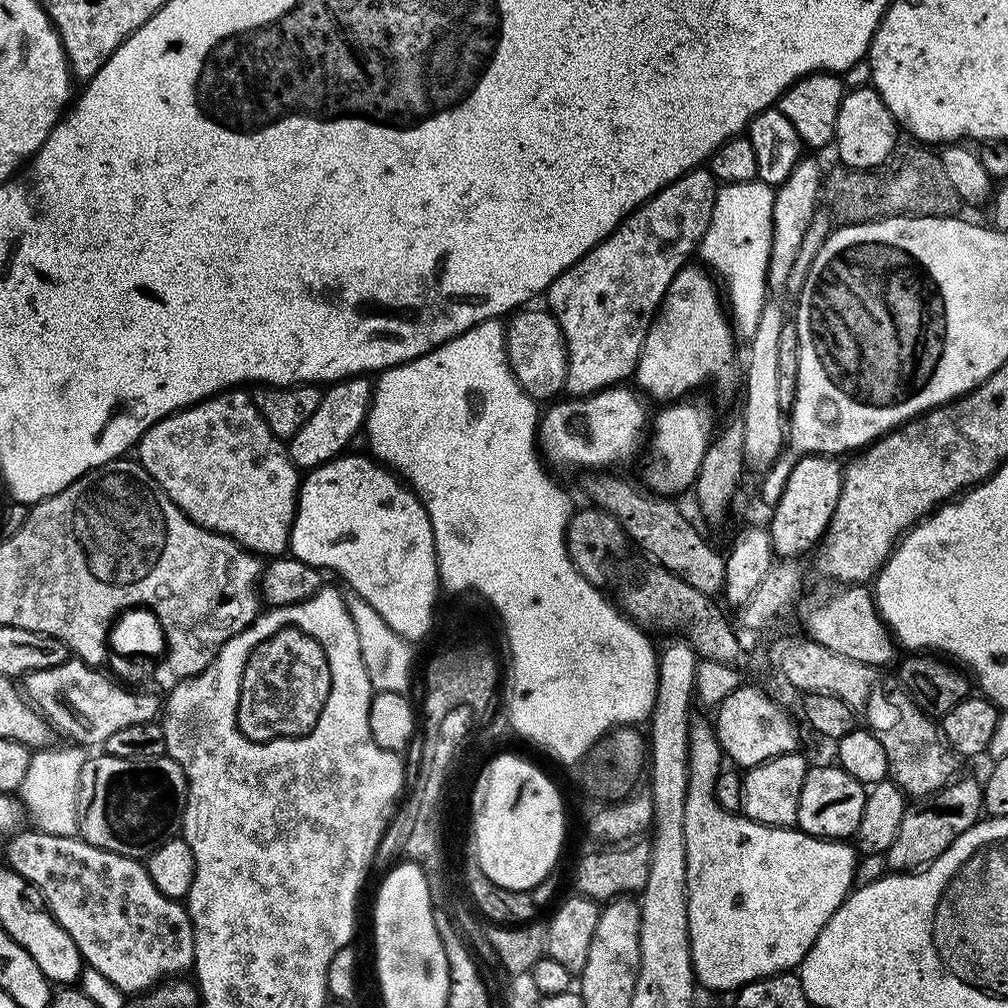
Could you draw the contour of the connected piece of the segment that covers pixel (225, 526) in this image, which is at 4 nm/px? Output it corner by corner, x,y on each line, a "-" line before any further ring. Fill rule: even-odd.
225,390
215,396
208,397
207,400
202,400
198,404
192,404
189,408
182,408
180,411
172,413
171,416
154,422
154,426
150,426
150,430
146,430
144,435
140,437
138,451
140,451
138,463
149,472
158,486
166,492
170,499
194,523
198,523
202,527
208,528
209,531
216,532
218,535
226,535
236,540
241,547
256,553
260,558
283,557
289,551
292,542
292,523
296,517
296,500
300,497
300,482
302,476
290,458
287,443
276,437
270,430
270,426
266,426
262,414
258,414
258,406
247,391

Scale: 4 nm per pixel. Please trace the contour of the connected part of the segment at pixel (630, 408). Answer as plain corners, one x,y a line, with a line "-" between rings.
613,386
611,388
604,388
601,392
594,392
590,396
583,398
567,398
568,400
561,399
559,402
553,403
552,408
548,413
541,415
538,420
538,448
541,453
548,452
548,456
556,464
581,464
582,467
588,468
586,470
608,470
611,469
611,464
624,464
636,451
640,448
640,439
645,439
646,429
650,424
650,412
648,416
648,408
643,404
645,401
642,399
639,391
633,390
628,386

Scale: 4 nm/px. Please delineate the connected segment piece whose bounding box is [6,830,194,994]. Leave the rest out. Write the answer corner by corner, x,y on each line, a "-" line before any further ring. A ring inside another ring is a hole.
37,830
17,831
9,836
7,867
16,871
39,890
52,917
74,938
85,965
103,974
122,993
144,992
155,989
169,978
179,977
193,967
194,930
187,907
172,900
150,878
147,867
131,856
114,854
88,844
79,835
59,836

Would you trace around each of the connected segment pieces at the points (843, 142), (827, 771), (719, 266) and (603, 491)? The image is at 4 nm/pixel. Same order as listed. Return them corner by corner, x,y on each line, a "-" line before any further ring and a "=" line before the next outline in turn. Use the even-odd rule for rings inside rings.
854,88
845,91
844,101
838,110
838,126
834,149
840,155
839,163
846,168
873,168
882,162
898,146
896,140
898,125
890,114
886,102
877,94
875,88
=
828,764
822,765
821,768
809,767
806,782
802,782
802,794
798,802
798,818
795,827
808,836
818,836
822,840
847,841
855,837
858,822
862,822
862,806
866,806
867,797
865,785
855,780
846,769
839,766
831,768
=
757,179
741,184
723,185
716,194
710,226
704,239
700,241
698,256
705,260
703,263
719,277
722,284
724,279
723,287
730,301
730,316
737,333
751,333
762,314
764,301
770,295
768,255
772,245
773,195
773,185
764,184
=
594,472
588,477
582,488
593,507
601,508
616,517
623,526
627,539
632,539
648,554
654,556
661,567
669,569
688,585
694,586
700,593
709,598
719,597
723,593
725,584
724,556
717,553
703,538
703,536
685,518
683,512
675,505
673,499
654,497
640,494
628,481
612,475
612,472

